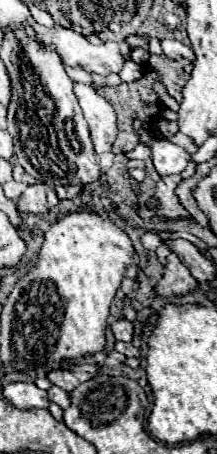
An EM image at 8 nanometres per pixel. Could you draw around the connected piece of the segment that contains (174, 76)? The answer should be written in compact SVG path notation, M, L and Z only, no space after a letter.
M151 55L151 59L149 59L149 67L155 69L156 76L163 78L169 95L175 97L178 103L183 98L181 92L187 83L187 79L189 79L184 67L191 63L188 59L171 61L165 55Z

